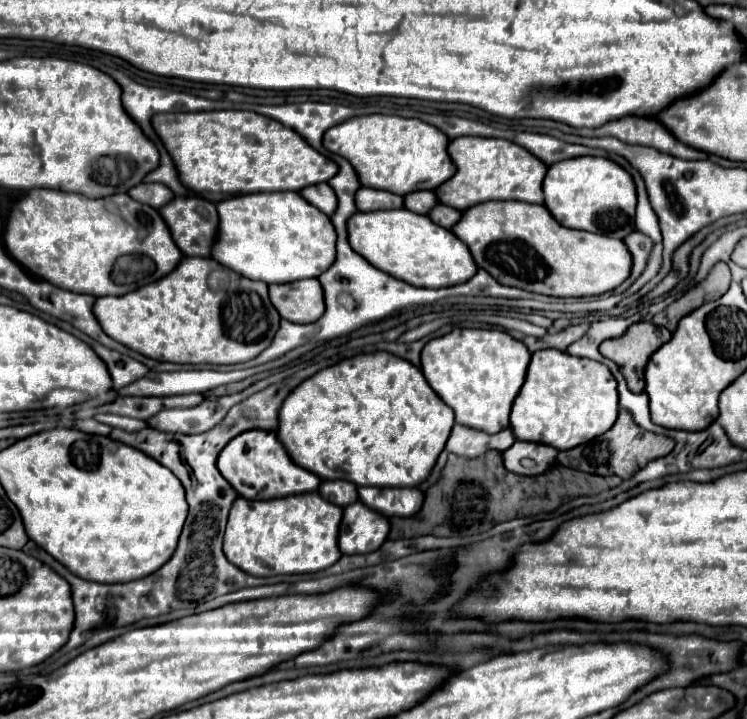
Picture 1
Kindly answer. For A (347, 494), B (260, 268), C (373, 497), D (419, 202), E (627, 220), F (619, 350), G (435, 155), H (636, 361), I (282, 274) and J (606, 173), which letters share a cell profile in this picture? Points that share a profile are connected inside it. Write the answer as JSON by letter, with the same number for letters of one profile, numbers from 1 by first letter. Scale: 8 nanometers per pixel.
{"A":1,"B":2,"C":3,"D":4,"E":5,"F":6,"G":7,"H":6,"I":2,"J":5}

